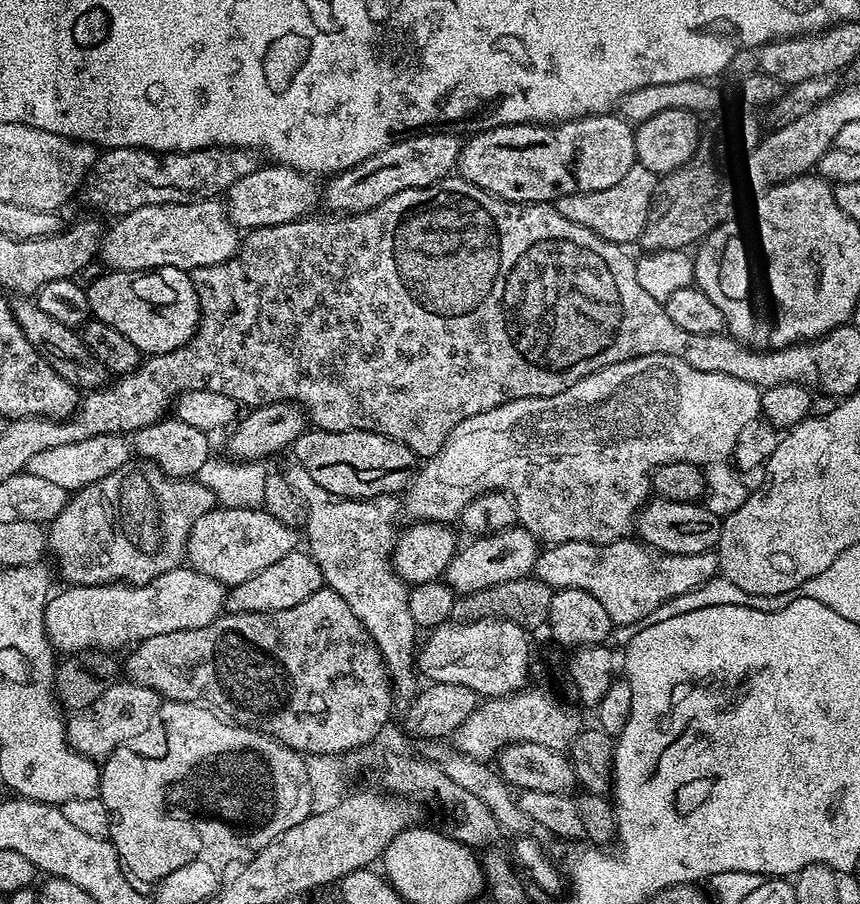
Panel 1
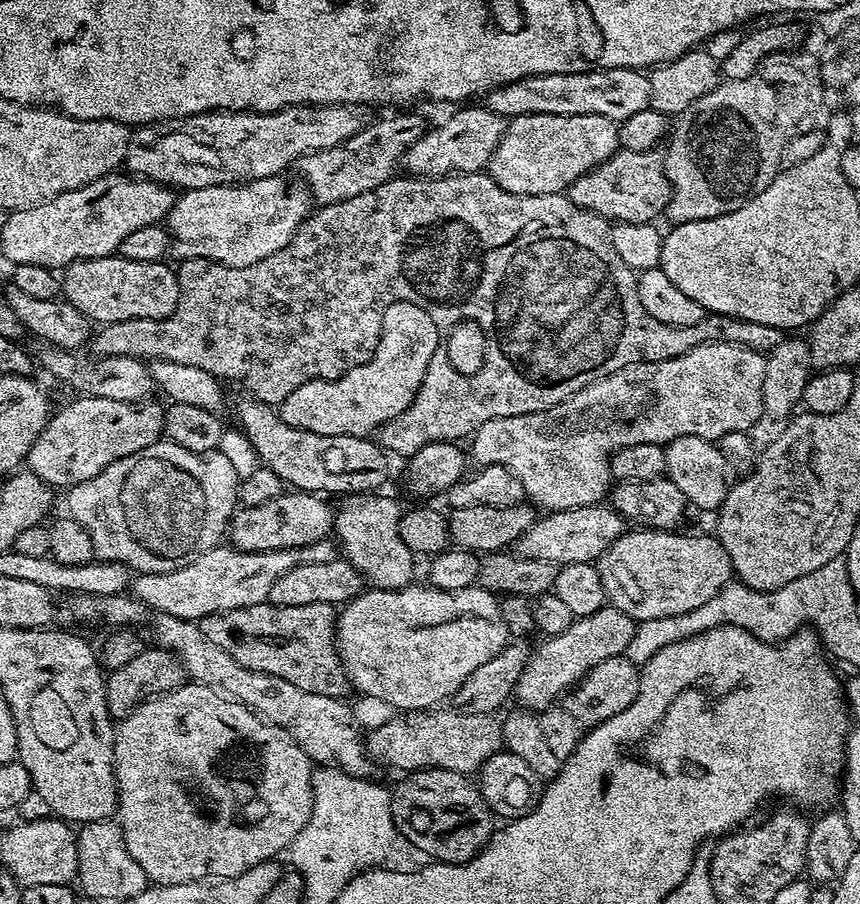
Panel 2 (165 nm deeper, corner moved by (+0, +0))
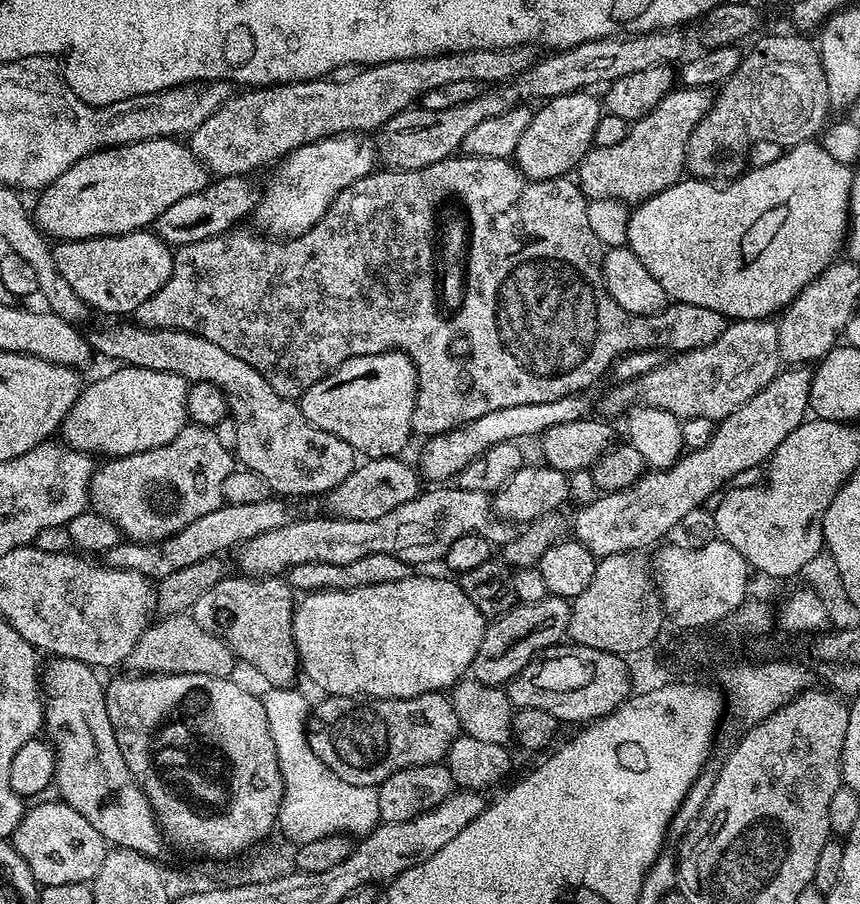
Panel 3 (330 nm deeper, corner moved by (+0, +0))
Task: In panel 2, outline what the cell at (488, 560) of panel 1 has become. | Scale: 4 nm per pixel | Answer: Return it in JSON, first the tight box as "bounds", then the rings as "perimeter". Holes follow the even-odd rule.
{"bounds":[514,504,626,566],"perimeter":[[[591,504],[561,512],[548,512],[537,518],[514,544],[515,555],[545,560],[557,566],[590,564],[599,561],[600,555],[626,531],[623,516],[611,506]]]}

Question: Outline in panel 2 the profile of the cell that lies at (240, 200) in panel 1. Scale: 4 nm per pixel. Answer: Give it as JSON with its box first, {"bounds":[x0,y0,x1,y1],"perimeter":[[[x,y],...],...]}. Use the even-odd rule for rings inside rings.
{"bounds":[298,116,426,206],"perimeter":[[[392,116],[389,120],[380,120],[377,124],[365,123],[358,134],[354,134],[349,140],[344,140],[338,146],[327,148],[321,152],[311,152],[299,160],[298,169],[302,175],[303,183],[308,185],[312,193],[313,201],[317,205],[327,206],[337,204],[346,198],[358,198],[358,194],[366,194],[378,186],[382,186],[388,180],[397,175],[396,167],[401,167],[405,154],[418,142],[426,131],[426,123],[420,116]]]}

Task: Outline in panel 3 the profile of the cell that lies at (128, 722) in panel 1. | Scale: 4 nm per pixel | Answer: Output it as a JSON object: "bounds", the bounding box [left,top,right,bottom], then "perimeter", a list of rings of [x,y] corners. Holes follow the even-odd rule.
{"bounds":[126,614,238,677],"perimeter":[[[191,614],[182,616],[163,616],[149,623],[142,638],[134,642],[126,661],[133,673],[149,676],[169,676],[170,674],[206,674],[207,676],[231,677],[238,663],[231,649],[222,638],[202,630]]]}

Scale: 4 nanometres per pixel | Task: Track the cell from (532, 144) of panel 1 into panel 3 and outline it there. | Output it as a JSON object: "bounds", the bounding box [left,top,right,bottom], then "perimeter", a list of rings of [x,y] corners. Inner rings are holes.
{"bounds":[514,90,602,180],"perimeter":[[[588,90],[553,96],[533,111],[530,126],[522,130],[522,138],[514,153],[514,163],[529,180],[554,180],[569,175],[594,146],[594,130],[602,115],[602,100]]]}

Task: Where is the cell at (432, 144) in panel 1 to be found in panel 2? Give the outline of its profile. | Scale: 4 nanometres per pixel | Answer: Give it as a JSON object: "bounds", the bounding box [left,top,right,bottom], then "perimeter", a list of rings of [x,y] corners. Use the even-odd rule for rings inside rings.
{"bounds":[403,106,506,178],"perimeter":[[[460,106],[456,113],[445,124],[437,128],[429,127],[414,146],[405,154],[403,167],[417,178],[434,176],[451,176],[458,172],[482,172],[492,160],[498,142],[506,127],[505,117],[491,112],[489,108],[477,106]],[[408,167],[408,168],[407,168]]]}

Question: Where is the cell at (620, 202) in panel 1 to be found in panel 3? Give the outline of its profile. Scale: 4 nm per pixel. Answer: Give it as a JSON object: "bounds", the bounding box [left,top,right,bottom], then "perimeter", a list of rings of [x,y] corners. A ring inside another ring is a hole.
{"bounds":[574,87,712,206],"perimeter":[[[677,87],[668,92],[641,120],[629,127],[626,138],[614,146],[593,146],[574,169],[575,179],[589,201],[614,199],[627,206],[641,204],[654,194],[685,179],[686,150],[694,126],[712,108],[711,88]]]}

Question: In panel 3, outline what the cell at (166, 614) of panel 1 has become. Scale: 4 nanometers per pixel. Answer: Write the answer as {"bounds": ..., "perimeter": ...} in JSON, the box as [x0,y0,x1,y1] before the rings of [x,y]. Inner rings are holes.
{"bounds":[239,486,518,578],"perimeter":[[[432,486],[428,492],[421,491],[410,502],[390,510],[390,514],[382,514],[382,518],[373,520],[351,520],[331,514],[317,514],[295,520],[292,524],[282,526],[278,530],[266,530],[266,534],[258,534],[246,543],[239,545],[241,573],[253,578],[265,576],[280,576],[287,573],[289,568],[303,566],[306,562],[330,562],[330,566],[346,566],[350,562],[358,562],[370,554],[390,554],[399,560],[405,560],[410,566],[428,564],[431,560],[439,561],[450,546],[471,532],[484,536],[493,546],[502,546],[515,538],[518,528],[511,520],[502,520],[492,511],[492,502],[487,492],[471,492],[458,486]]]}

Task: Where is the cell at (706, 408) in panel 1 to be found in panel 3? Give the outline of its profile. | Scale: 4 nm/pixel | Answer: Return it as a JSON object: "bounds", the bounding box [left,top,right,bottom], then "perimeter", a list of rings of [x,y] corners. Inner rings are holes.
{"bounds":[608,319,782,422],"perimeter":[[[771,319],[738,320],[729,323],[728,329],[718,338],[718,342],[710,342],[705,348],[694,348],[691,352],[682,352],[665,359],[649,373],[642,374],[634,382],[620,382],[608,392],[608,408],[612,412],[623,413],[637,401],[650,408],[661,408],[684,420],[708,418],[719,422],[725,420],[738,406],[750,402],[754,394],[758,394],[781,371],[782,361],[778,346],[778,328]]]}

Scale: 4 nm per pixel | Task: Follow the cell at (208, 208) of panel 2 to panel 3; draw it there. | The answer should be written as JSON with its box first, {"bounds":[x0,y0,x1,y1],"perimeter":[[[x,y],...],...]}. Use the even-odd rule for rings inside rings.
{"bounds":[254,132,378,238],"perimeter":[[[341,132],[339,136],[327,136],[288,153],[279,161],[277,172],[272,176],[272,185],[263,189],[254,220],[272,238],[291,238],[310,231],[346,186],[368,176],[377,167],[378,148],[368,139],[364,134]]]}

